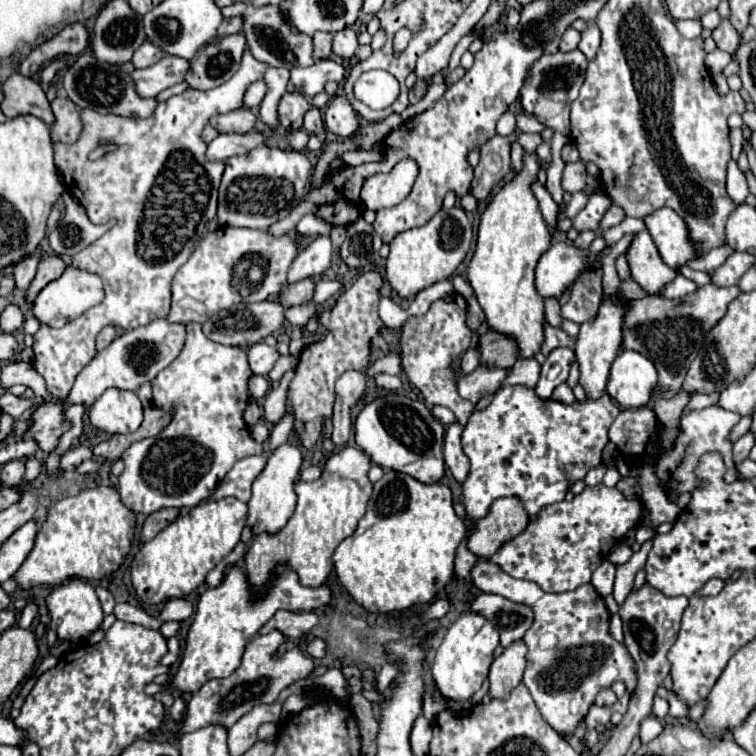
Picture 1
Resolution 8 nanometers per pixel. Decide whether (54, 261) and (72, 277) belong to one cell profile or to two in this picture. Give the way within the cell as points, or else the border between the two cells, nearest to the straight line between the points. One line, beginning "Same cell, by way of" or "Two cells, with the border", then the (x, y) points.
Two cells, with the border (32, 309), (34, 299), (39, 295), (39, 292), (49, 282), (60, 278), (66, 267)

